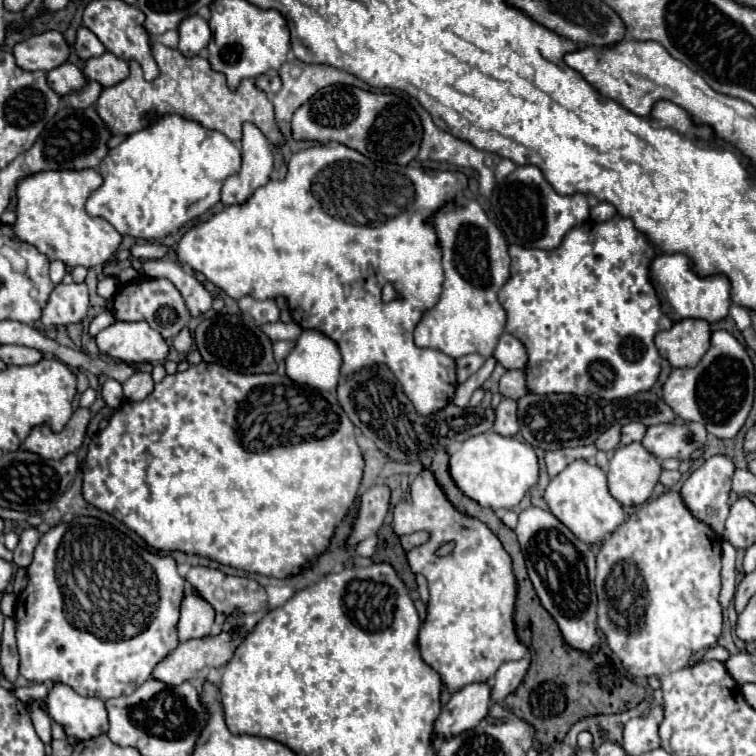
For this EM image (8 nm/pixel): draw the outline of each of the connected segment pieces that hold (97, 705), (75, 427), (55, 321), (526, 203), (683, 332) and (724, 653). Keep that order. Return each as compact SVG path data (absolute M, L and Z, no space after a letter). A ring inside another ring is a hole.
M54 684L44 698L48 716L64 728L68 736L90 740L108 732L108 713L104 700L76 694L66 684Z
M78 408L70 422L64 426L62 432L54 434L50 432L50 428L46 424L32 428L30 436L24 440L22 448L30 450L34 454L40 454L42 458L52 458L52 460L60 460L70 452L76 452L86 436L86 428L90 424L90 410L88 408Z
M84 282L76 284L56 284L48 304L42 310L42 324L44 326L66 326L78 324L86 318L88 312L88 288Z
M518 166L504 182L500 182L494 188L490 204L496 214L498 226L510 244L518 244L524 248L542 248L542 250L558 248L564 234L584 224L590 212L586 196L556 194L554 188L544 180L540 168L536 166Z
M680 320L654 338L656 348L672 368L696 366L710 346L710 324L704 320Z
M708 648L702 656L702 662L704 660L718 660L718 662L726 662L730 656L730 652L726 648Z

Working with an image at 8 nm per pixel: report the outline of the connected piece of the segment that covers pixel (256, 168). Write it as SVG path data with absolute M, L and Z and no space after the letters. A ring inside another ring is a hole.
M250 122L242 126L242 168L228 176L222 186L222 202L226 206L244 202L256 188L270 180L274 154L268 138Z

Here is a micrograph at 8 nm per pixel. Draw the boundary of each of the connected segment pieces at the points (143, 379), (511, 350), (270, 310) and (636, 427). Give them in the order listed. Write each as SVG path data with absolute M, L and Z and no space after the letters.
M138 372L134 376L130 376L124 384L124 396L132 402L140 402L140 400L146 400L150 394L152 394L152 388L154 388L154 382L152 382L152 376L148 372Z
M504 332L498 340L498 346L492 354L506 370L514 370L514 368L526 368L528 364L528 354L526 354L526 348L524 344L514 338L512 334Z
M244 296L238 304L240 304L240 310L248 312L256 320L256 324L260 324L260 326L268 324L268 322L278 322L280 310L272 298L256 300L252 296Z
M638 422L626 424L626 426L622 426L622 430L620 430L620 444L640 442L640 440L644 438L644 432L646 432L646 426L644 426L644 424L638 424Z

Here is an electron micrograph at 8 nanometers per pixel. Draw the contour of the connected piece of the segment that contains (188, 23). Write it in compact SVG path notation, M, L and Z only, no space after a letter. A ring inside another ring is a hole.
M198 14L184 18L178 26L178 34L180 34L178 50L188 58L196 56L202 48L206 48L212 38L208 22Z

